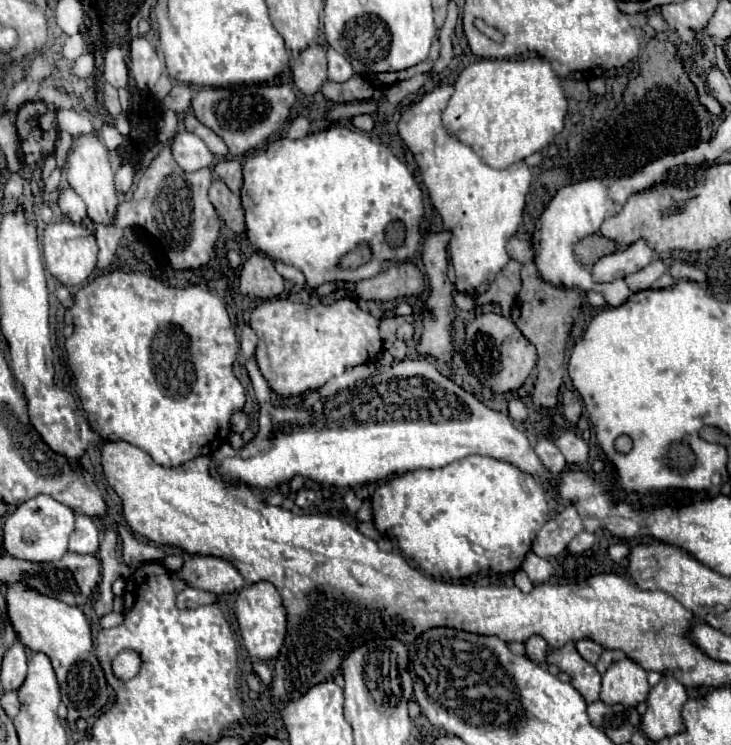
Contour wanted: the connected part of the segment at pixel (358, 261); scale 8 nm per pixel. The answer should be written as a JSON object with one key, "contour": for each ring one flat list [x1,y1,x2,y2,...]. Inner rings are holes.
{"contour":[[362,243,362,245,358,245,356,249,352,249,350,253,346,253,346,255,338,261,338,265,344,267,344,269,356,269,356,267,368,263,370,259,372,259,370,247,368,247,366,243]]}

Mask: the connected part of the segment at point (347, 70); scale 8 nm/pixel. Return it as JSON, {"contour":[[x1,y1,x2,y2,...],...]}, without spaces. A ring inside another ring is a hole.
{"contour":[[328,47,328,79,330,81,348,81,354,75,352,65,344,55,340,55,336,49]]}

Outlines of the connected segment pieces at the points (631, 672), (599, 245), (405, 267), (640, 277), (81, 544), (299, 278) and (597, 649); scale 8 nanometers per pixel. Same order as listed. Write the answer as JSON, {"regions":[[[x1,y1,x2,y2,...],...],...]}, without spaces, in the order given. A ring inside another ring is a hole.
{"regions":[[[628,657,612,663,612,667,608,667,608,671,602,675,600,699,606,705,620,703,626,707,636,707,638,703,646,701,648,691,648,673]],[[588,235,588,239,582,239,576,245,576,259,582,265,594,265,600,257,614,253,618,247,614,241,602,237,602,235]],[[414,263,392,265,372,279,356,283,356,295,366,301,394,301,398,297,420,295,424,289,424,277]],[[656,259,656,261,652,261,648,267,644,267,644,271,638,271,638,273,634,273,634,275,628,275,628,277,626,277,626,283,628,283,628,287,630,287,632,291,650,289,652,283,654,283,662,273,666,273,666,271,668,271,668,267,664,265,664,261,662,261,662,259]],[[76,517,76,527,70,535,68,549,80,555,94,555,98,551,100,531,88,517]],[[276,261,276,271,280,271,280,275,282,275,286,281,290,281,290,283,294,283,294,285,298,285,298,287,304,287,304,275,302,275,298,269]],[[580,639,580,641,576,641,576,649,578,649,578,653,588,661,588,663,596,663,598,661,598,657,602,655,602,647,598,645,598,643,594,643,592,639]]]}

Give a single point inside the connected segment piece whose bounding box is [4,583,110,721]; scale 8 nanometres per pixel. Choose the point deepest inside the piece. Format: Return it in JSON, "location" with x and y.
{"location":[44,624]}

